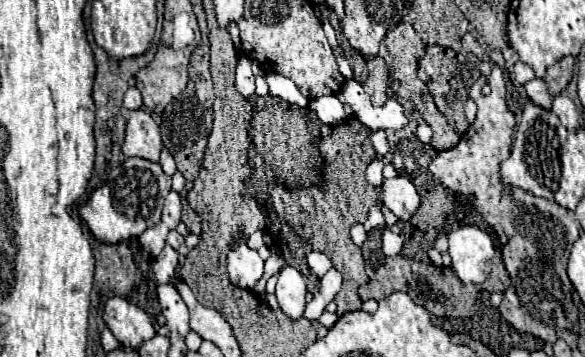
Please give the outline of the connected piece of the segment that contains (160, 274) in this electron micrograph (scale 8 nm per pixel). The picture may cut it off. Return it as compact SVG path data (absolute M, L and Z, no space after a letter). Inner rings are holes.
M165 245L161 255L153 261L153 275L155 275L155 285L173 285L175 287L175 267L181 261L181 255L177 249L171 245Z

